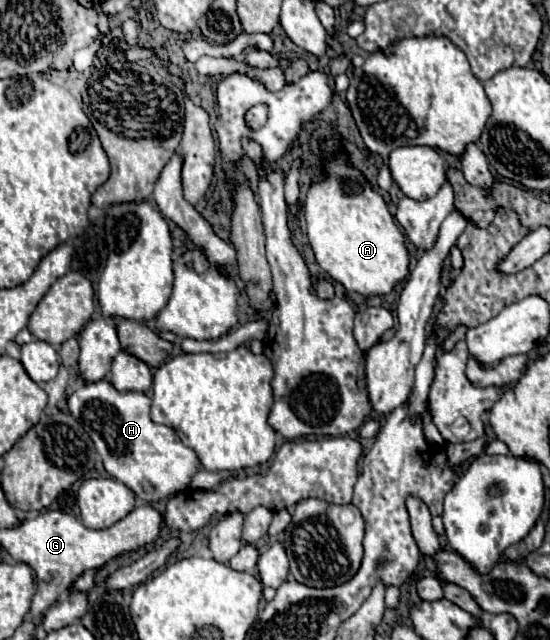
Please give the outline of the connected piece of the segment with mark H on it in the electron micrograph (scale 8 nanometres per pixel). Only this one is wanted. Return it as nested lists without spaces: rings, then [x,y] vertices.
[[[108,380],[82,384],[70,398],[68,408],[96,444],[106,472],[126,484],[144,502],[160,502],[190,488],[196,472],[202,470],[198,454],[184,446],[178,434],[150,418],[150,398],[142,392],[118,394]]]

